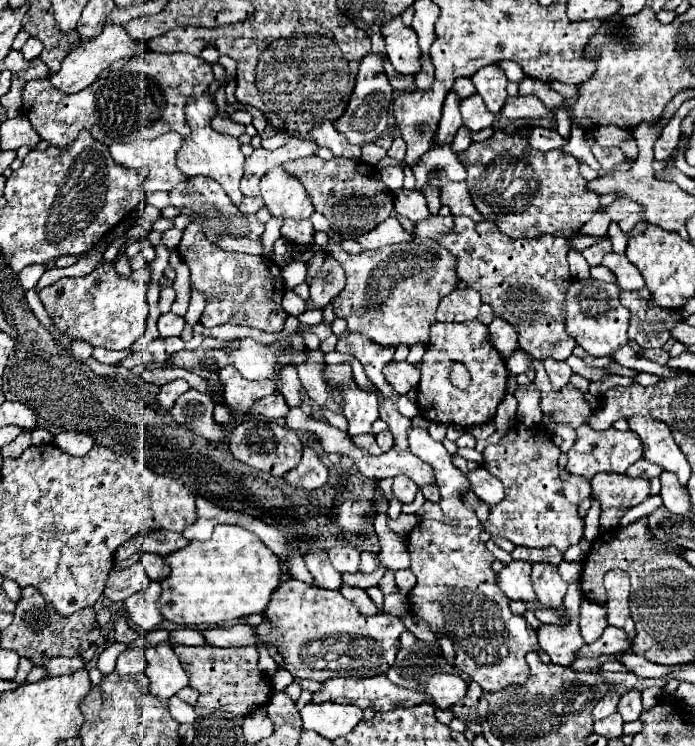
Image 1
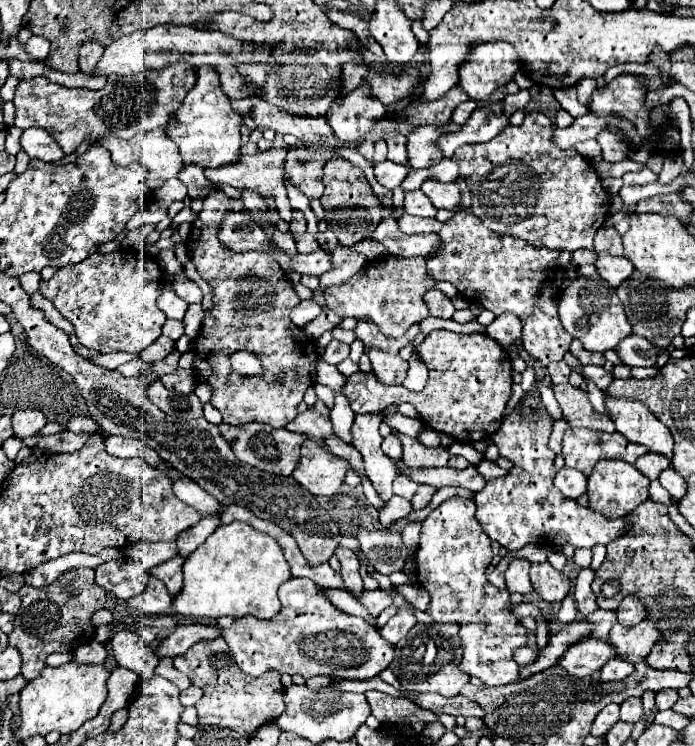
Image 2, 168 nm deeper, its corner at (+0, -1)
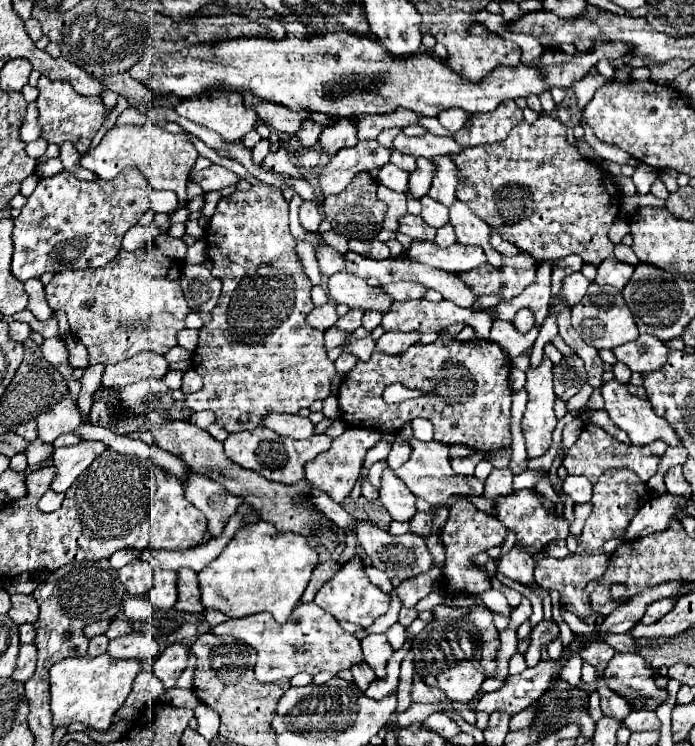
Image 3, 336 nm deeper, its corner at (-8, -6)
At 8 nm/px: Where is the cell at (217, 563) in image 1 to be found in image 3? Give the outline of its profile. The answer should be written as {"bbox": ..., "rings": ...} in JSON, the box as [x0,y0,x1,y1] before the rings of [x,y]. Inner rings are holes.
{"bbox":[198,521,318,623],"rings":[[[258,521],[254,525],[242,527],[234,539],[224,547],[224,551],[198,573],[198,585],[200,585],[200,601],[204,609],[214,609],[224,613],[230,619],[248,617],[254,613],[270,613],[278,623],[286,623],[292,607],[300,601],[312,569],[318,565],[318,553],[312,551],[306,543],[306,539],[298,533],[282,533],[272,523]]]}

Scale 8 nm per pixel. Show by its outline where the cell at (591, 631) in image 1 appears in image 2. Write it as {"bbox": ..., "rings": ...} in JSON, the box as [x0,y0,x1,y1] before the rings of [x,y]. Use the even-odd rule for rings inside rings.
{"bbox":[588,608,616,640],"rings":[[[598,608],[594,614],[588,616],[588,622],[594,624],[594,632],[592,632],[594,638],[608,640],[608,632],[616,624],[616,612],[612,612],[612,610],[600,610]]]}

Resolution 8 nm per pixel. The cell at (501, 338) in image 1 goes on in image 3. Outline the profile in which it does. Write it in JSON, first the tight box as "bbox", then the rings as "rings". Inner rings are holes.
{"bbox":[514,309,534,335],"rings":[[[520,309],[516,313],[516,319],[514,319],[514,329],[518,333],[524,333],[526,335],[532,327],[534,327],[534,315],[532,315],[532,311],[530,309]]]}

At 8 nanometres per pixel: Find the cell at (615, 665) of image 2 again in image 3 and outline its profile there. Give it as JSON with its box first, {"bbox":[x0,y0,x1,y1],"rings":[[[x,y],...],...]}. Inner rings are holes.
{"bbox":[596,683,632,719],"rings":[[[604,683],[598,685],[596,689],[600,693],[600,703],[602,703],[602,711],[604,715],[610,715],[610,717],[616,717],[616,719],[626,719],[628,713],[632,711],[628,707],[628,699],[620,699],[620,695],[616,695],[616,691],[610,691]]]}

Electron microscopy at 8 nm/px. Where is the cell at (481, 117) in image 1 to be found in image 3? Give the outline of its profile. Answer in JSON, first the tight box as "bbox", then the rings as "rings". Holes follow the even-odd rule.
{"bbox":[438,109,468,133],"rings":[[[456,109],[440,111],[440,115],[438,115],[440,125],[442,125],[442,127],[446,127],[446,129],[450,129],[452,133],[460,131],[466,119],[468,119],[468,113],[466,113],[466,111],[456,111]]]}

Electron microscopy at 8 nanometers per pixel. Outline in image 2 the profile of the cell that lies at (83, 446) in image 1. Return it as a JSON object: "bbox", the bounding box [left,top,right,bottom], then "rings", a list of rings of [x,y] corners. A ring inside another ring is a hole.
{"bbox":[68,416,98,432],"rings":[[[74,416],[68,420],[68,430],[72,430],[72,432],[92,432],[92,430],[96,430],[96,426],[98,424],[86,416]]]}

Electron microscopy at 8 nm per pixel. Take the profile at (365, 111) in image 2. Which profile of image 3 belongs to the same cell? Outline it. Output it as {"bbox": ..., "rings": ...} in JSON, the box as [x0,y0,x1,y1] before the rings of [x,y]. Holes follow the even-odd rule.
{"bbox":[320,119,358,155],"rings":[[[338,119],[334,127],[328,127],[320,135],[320,147],[334,155],[336,151],[344,147],[354,147],[358,143],[356,139],[356,121],[352,119]]]}

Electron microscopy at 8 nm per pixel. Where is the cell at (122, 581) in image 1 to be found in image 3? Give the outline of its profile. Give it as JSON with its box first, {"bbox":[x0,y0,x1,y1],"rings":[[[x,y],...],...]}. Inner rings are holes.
{"bbox":[118,559,152,597],"rings":[[[134,559],[118,569],[118,579],[130,595],[146,597],[146,593],[152,589],[152,567],[144,559]]]}

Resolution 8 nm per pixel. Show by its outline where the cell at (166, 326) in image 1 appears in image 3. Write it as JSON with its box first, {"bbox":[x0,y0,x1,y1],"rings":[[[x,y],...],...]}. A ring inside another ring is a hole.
{"bbox":[178,329,198,353],"rings":[[[182,329],[178,333],[178,345],[192,353],[198,347],[198,329]]]}

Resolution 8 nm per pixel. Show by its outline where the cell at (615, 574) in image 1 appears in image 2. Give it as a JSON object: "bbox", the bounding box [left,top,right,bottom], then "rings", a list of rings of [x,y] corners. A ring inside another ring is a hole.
{"bbox":[616,596,646,626],"rings":[[[626,596],[620,602],[616,614],[618,614],[618,622],[620,624],[636,626],[636,624],[640,624],[646,618],[646,606],[640,602],[638,596]]]}

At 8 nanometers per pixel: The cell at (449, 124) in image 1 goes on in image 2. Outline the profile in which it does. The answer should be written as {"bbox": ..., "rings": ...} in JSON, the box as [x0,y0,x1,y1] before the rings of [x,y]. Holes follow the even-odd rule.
{"bbox":[406,126,442,170],"rings":[[[422,126],[414,128],[406,136],[406,150],[408,150],[408,166],[412,170],[420,168],[430,168],[442,160],[442,154],[438,146],[434,144],[436,138],[440,136],[440,128],[434,126]]]}

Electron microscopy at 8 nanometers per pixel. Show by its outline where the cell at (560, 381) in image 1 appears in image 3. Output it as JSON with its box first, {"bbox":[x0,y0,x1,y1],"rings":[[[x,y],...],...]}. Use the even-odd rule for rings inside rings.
{"bbox":[554,355,586,401],"rings":[[[578,355],[564,359],[560,365],[554,367],[554,391],[564,401],[576,395],[584,381],[586,381],[586,371]]]}

